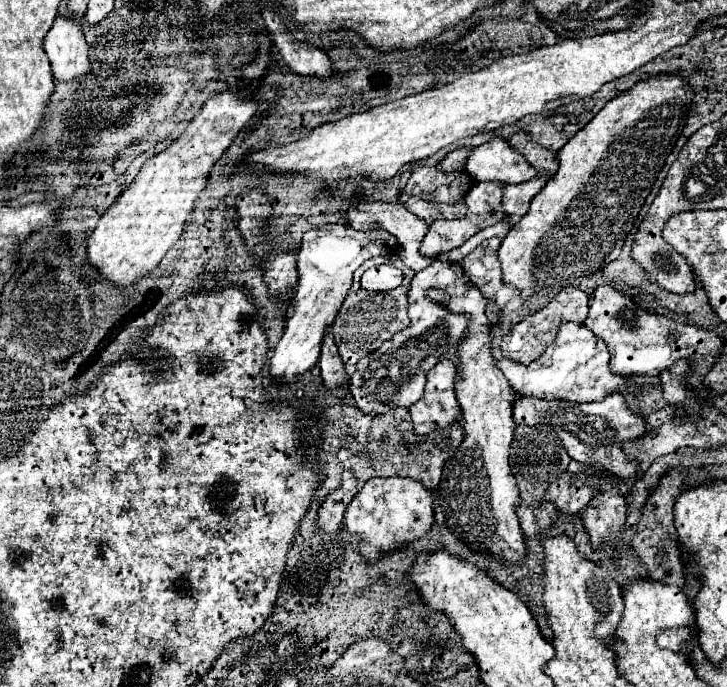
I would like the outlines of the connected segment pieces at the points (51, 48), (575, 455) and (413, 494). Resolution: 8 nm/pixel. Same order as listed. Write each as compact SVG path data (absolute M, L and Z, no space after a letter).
M58 15L44 37L44 51L50 59L52 73L60 81L78 81L90 73L88 45L76 17Z
M610 393L596 403L570 403L570 401L546 401L538 397L520 397L514 403L514 421L522 425L550 425L558 431L570 459L586 465L602 465L616 477L634 475L638 463L628 463L622 455L622 439L634 439L646 431L646 421L638 419L626 405L620 393Z
M370 479L358 495L350 501L344 523L346 527L362 537L360 551L362 555L372 563L380 551L390 551L394 547L402 547L422 535L428 533L430 525L434 521L434 505L432 505L432 493L424 489L420 481L414 479Z

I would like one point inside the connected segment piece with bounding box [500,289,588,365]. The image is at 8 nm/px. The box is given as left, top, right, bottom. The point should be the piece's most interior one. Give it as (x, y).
(528, 340)

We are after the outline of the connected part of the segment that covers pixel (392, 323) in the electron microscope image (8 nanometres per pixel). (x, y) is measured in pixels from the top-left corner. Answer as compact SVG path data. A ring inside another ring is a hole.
M390 251L390 253L382 253L379 259L374 261L366 261L356 273L354 273L354 283L350 287L350 295L346 295L346 303L342 303L340 311L338 311L338 319L334 321L332 333L340 351L340 357L344 361L344 365L354 367L358 363L358 359L366 357L370 351L376 351L386 339L390 339L396 331L402 331L410 319L408 319L408 289L410 289L410 281L414 277L414 271L410 271L402 259L398 259L398 255ZM370 263L388 263L388 265L396 265L404 271L404 281L392 289L392 291L384 291L384 293L374 293L374 291L366 291L360 285L360 277L366 271L366 267L370 267Z

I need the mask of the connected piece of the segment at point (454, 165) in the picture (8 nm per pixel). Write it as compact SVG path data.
M456 149L444 161L438 163L438 169L440 171L454 171L454 169L458 169L458 167L464 165L464 161L468 159L468 155L470 155L468 149Z

